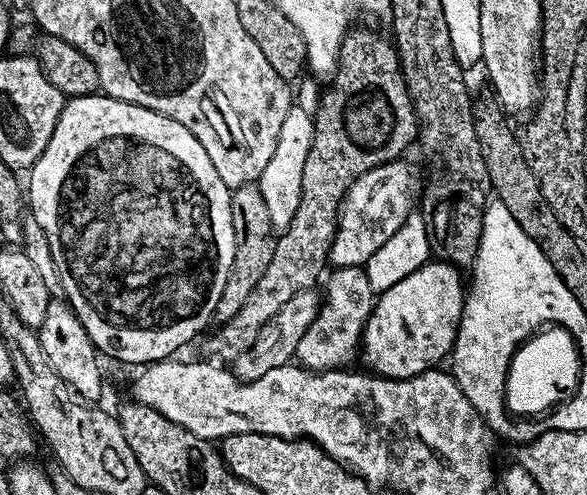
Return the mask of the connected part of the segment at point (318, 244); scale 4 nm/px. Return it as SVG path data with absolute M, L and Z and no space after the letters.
M351 27L338 55L338 66L329 81L330 89L321 93L319 110L314 116L314 137L304 162L304 178L300 190L300 206L296 218L285 232L275 239L272 262L264 270L256 290L248 302L240 306L235 316L222 328L206 348L222 362L232 362L256 342L260 328L280 308L301 291L313 289L323 275L322 263L327 263L330 242L338 226L338 210L350 183L366 172L399 159L410 143L418 140L418 116L406 89L398 53L391 41L377 36L370 28Z

